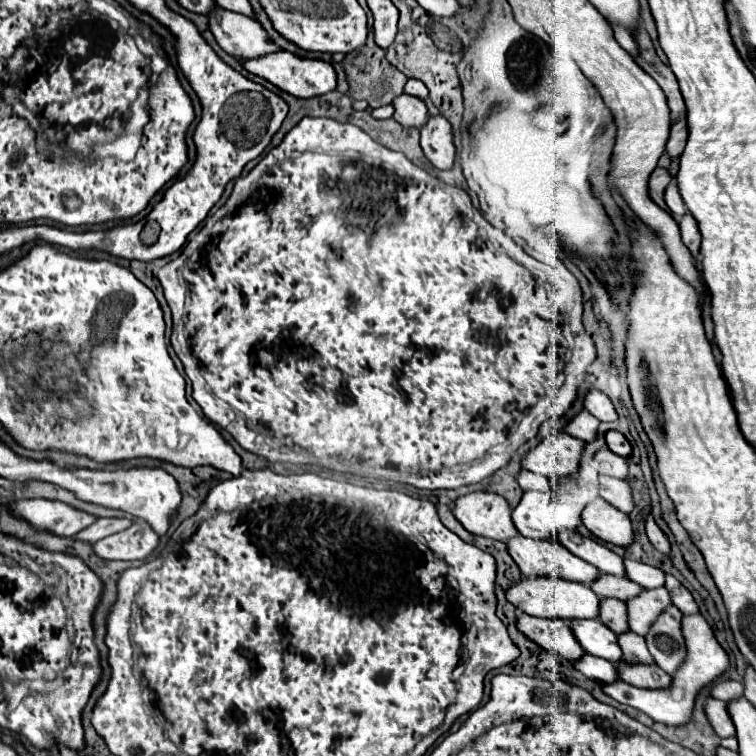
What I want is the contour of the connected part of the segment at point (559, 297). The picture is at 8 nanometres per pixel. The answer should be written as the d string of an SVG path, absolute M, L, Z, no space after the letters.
M303 117L303 119L301 119L301 121L299 121L299 123L297 123L297 125L295 125L295 127L293 127L293 129L291 129L291 131L289 131L289 133L287 133L287 135L285 135L285 139L283 139L283 141L281 141L281 145L279 145L279 147L275 147L275 149L271 149L271 151L269 151L269 153L267 153L267 155L265 155L265 157L263 157L263 159L261 159L261 161L259 161L259 163L257 163L257 165L255 165L255 167L253 167L253 169L251 169L251 171L249 171L249 173L247 173L247 177L239 177L239 179L237 179L237 181L235 181L235 187L233 187L233 193L231 193L231 197L229 197L229 199L227 199L227 203L225 203L225 205L223 205L223 207L221 207L221 209L219 209L219 211L217 211L217 213L215 213L215 217L213 217L213 227L211 227L211 229L209 229L209 235L207 235L207 237L205 237L205 241L203 241L203 243L201 243L201 245L199 245L199 247L197 247L197 249L195 249L195 251L193 251L193 253L191 253L191 255L189 255L189 261L185 261L185 255L187 255L187 245L185 245L185 249L183 249L183 251L181 251L181 253L179 253L179 257L177 257L177 259L173 259L173 261L169 261L169 263L167 263L167 265L165 265L165 267L161 267L161 271L159 271L159 275L157 275L157 277L159 277L159 281L161 281L161 285L163 285L163 291L165 291L165 298L166 298L166 301L167 301L167 302L168 302L168 305L169 305L169 307L171 307L171 311L173 311L173 335L171 335L171 345L173 345L173 347L175 347L175 353L177 353L177 357L179 357L179 359L181 359L181 363L183 363L183 367L185 367L185 373L187 373L187 377L189 377L189 379L191 379L191 381L193 381L193 399L195 399L195 401L197 401L197 403L199 403L199 407L201 407L201 409L203 409L203 413L205 413L205 415L207 415L207 417L209 417L209 419L211 419L211 421L213 421L213 423L217 423L217 425L219 425L219 427L223 427L223 429L225 429L225 431L229 431L229 433L231 433L231 435L233 435L233 439L235 439L235 441L237 441L237 443L239 443L239 445L241 445L241 447L243 447L243 449L247 449L247 451L251 451L251 453L255 453L255 455L261 455L261 457L265 457L265 459L267 459L267 461L271 461L271 463L299 463L299 465L307 465L307 463L309 463L309 465L321 465L321 467L329 467L329 469L333 469L333 471L341 471L341 473L353 473L353 475L361 475L361 477L373 477L373 479L391 479L391 481L397 481L397 483L407 483L407 485L413 485L413 487L417 487L417 489L457 489L457 487L461 487L461 485L475 485L475 483L481 483L481 481L483 481L483 479L489 479L489 477L491 477L491 475L493 475L493 473L495 473L495 471L499 471L499 469L503 469L503 467L505 467L505 465L507 465L507 463L509 463L509 459L511 459L511 455L513 455L513 453L515 453L515 451L517 451L517 449L519 449L519 447L521 447L521 445L523 445L523 443L527 443L527 441L529 441L529 439L533 439L533 437L535 437L535 435L537 435L537 431L539 431L539 427L541 427L541 425L543 425L543 423L545 423L545 421L547 421L547 419L551 419L551 418L558 418L558 417L561 417L561 416L563 416L563 415L565 415L565 413L566 413L566 412L567 412L567 409L571 409L571 407L572 407L572 405L573 405L573 401L575 401L575 399L577 399L577 389L579 389L579 385L581 385L581 383L582 383L582 382L583 382L583 381L584 381L584 379L585 379L585 377L586 377L586 375L587 375L587 369L588 369L588 367L589 367L589 366L590 366L590 365L591 365L591 364L592 364L592 363L593 363L593 361L595 361L595 359L597 359L597 351L595 351L595 345L593 345L593 339L591 339L591 335L587 335L587 332L586 332L586 331L585 331L585 328L584 328L584 326L583 326L583 323L582 323L582 314L583 314L583 295L582 295L582 290L581 290L581 287L580 287L580 285L579 285L579 282L578 282L578 280L577 280L577 279L576 279L576 278L575 278L575 276L574 276L574 275L573 275L573 274L572 274L572 273L571 273L571 272L570 272L570 271L569 271L569 270L568 270L568 269L567 269L567 268L566 268L566 267L565 267L565 266L564 266L564 265L559 265L559 270L558 270L558 272L557 272L557 271L552 271L552 272L555 272L555 274L554 274L554 273L552 273L552 274L550 274L550 273L549 273L549 271L548 271L548 272L547 272L547 271L545 271L545 270L547 270L547 267L546 267L546 266L547 266L547 265L544 265L544 264L543 264L543 263L542 263L542 262L540 262L540 261L537 261L537 260L536 260L536 259L534 259L534 258L532 258L532 257L530 257L530 256L529 256L529 255L528 255L528 254L527 254L527 253L526 253L526 252L525 252L525 251L524 251L524 250L523 250L523 249L522 249L522 248L521 248L521 247L519 247L519 246L518 246L518 245L517 245L517 244L515 244L515 242L514 242L514 241L513 241L513 240L512 240L512 239L511 239L511 238L509 238L509 237L508 237L508 236L507 236L507 235L506 235L506 234L505 234L505 233L504 233L504 232L503 232L503 231L502 231L502 230L499 230L499 229L497 229L497 228L494 228L494 227L493 227L493 226L492 226L492 225L491 225L491 224L490 224L490 223L489 223L489 222L488 222L488 221L487 221L487 220L486 220L486 219L485 219L485 218L484 218L484 216L483 216L483 215L482 215L482 214L481 214L481 212L480 212L480 211L479 211L479 215L481 215L481 217L483 217L483 221L485 221L485 225L483 225L483 221L481 221L481 225L473 225L473 221L469 221L469 217L473 217L473 215L471 215L471 213L469 213L469 211L471 211L471 209L473 209L473 207L474 207L474 206L473 206L473 204L472 204L472 201L471 201L471 198L470 198L470 196L469 196L469 195L468 195L468 194L467 194L467 192L466 192L466 191L465 191L465 190L463 190L463 189L460 189L460 188L454 188L454 189L450 189L450 187L448 187L448 185L445 185L445 183L441 183L441 181L439 181L439 179L437 179L437 177L433 177L433 175L429 175L429 173L427 173L427 171L423 171L423 169L419 169L419 167L415 167L415 165L413 165L413 163L411 163L411 161L409 161L409 159L407 159L407 157L405 157L405 155L403 155L403 153L397 153L397 151L391 151L391 149L387 149L387 147L383 147L383 145L381 145L381 143L377 143L377 141L375 141L375 139L371 139L371 137L369 137L369 135L367 135L367 133L365 133L365 131L363 131L363 129L359 129L359 127L357 127L357 125L353 125L353 123L339 123L339 121L335 121L335 119L323 119L323 117Z

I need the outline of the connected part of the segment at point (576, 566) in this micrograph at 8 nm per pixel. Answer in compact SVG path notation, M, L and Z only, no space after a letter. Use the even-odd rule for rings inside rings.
M513 537L507 541L507 549L509 549L509 555L515 559L515 563L519 565L519 569L523 571L523 575L527 575L531 579L533 577L563 577L567 581L591 585L593 581L597 581L601 577L599 569L581 561L573 553L569 553L557 539L535 541L535 539L527 539L527 537Z

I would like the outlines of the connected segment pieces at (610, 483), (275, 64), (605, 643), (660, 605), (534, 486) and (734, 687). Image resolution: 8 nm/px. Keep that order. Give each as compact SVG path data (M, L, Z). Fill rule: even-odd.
M601 477L599 479L599 495L609 501L613 507L617 507L623 513L631 513L635 507L633 493L627 481L623 479L613 479L613 477Z
M289 51L271 53L267 57L259 57L253 61L243 61L243 67L247 71L259 75L259 77L265 77L267 81L271 81L281 91L295 95L295 97L303 97L303 99L325 95L325 93L331 93L337 89L337 73L329 61L299 57L297 53L289 53Z
M581 619L581 621L571 621L571 629L581 643L581 647L595 657L607 659L613 665L623 661L621 647L617 643L617 635L607 629L607 625L599 619Z
M665 587L647 589L645 593L637 595L633 601L627 601L631 631L645 637L645 633L649 633L651 625L669 605L671 605L671 597Z
M523 469L519 475L517 475L517 483L521 485L523 491L549 491L551 489L551 481L543 475L535 475L527 469Z
M721 681L711 689L711 695L729 703L737 697L743 697L743 683L739 683L739 681Z

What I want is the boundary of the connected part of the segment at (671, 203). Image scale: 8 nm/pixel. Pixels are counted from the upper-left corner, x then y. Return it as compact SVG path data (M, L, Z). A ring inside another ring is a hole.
M673 179L669 183L669 187L665 189L665 205L669 207L669 211L675 215L675 217L681 217L687 213L687 207L679 195L679 189L677 189L677 181Z

